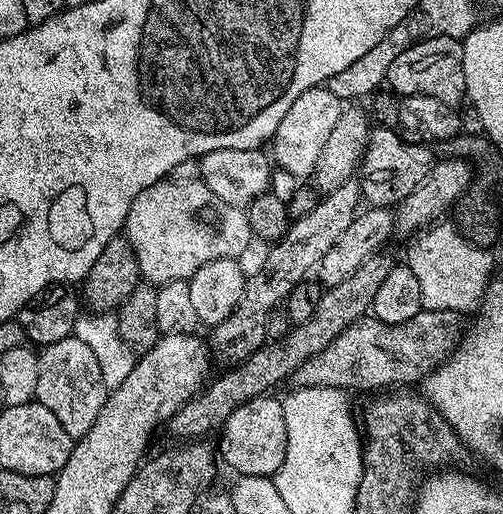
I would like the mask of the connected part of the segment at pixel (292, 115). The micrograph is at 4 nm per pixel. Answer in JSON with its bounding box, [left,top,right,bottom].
[270,86,344,179]

